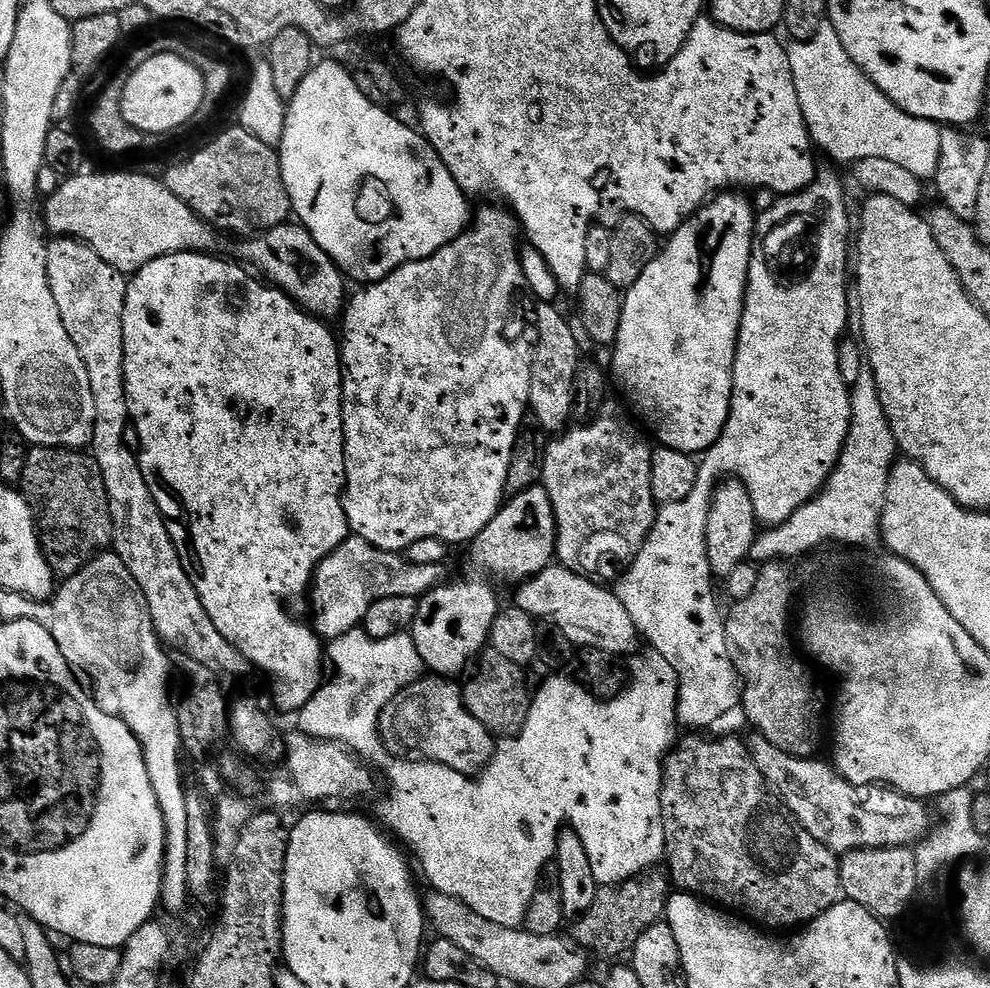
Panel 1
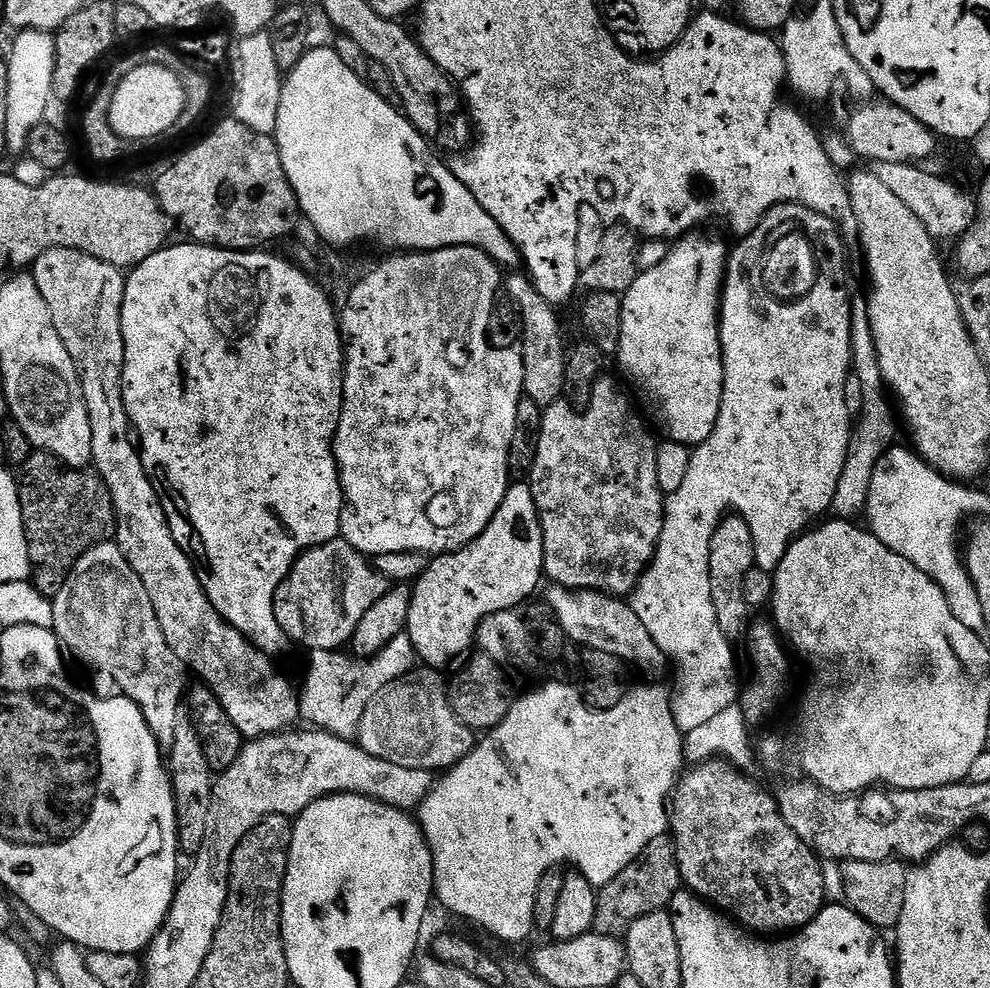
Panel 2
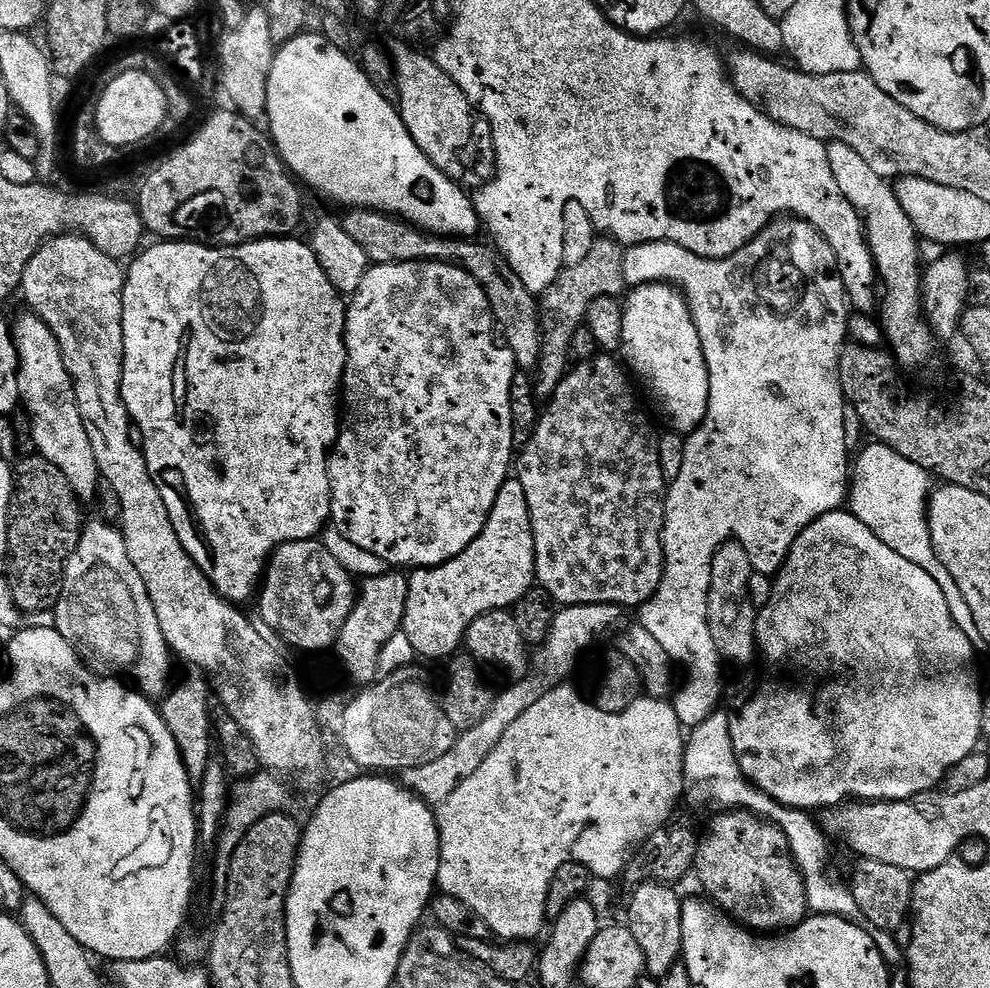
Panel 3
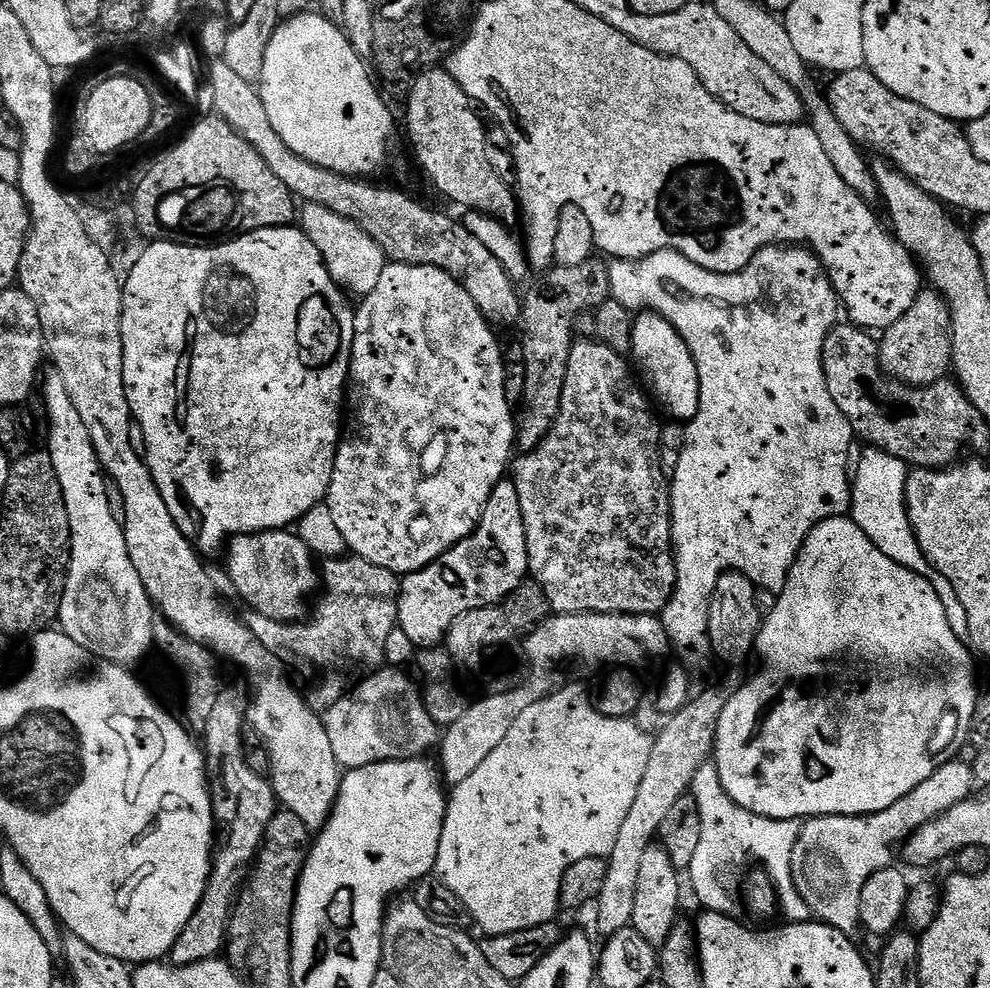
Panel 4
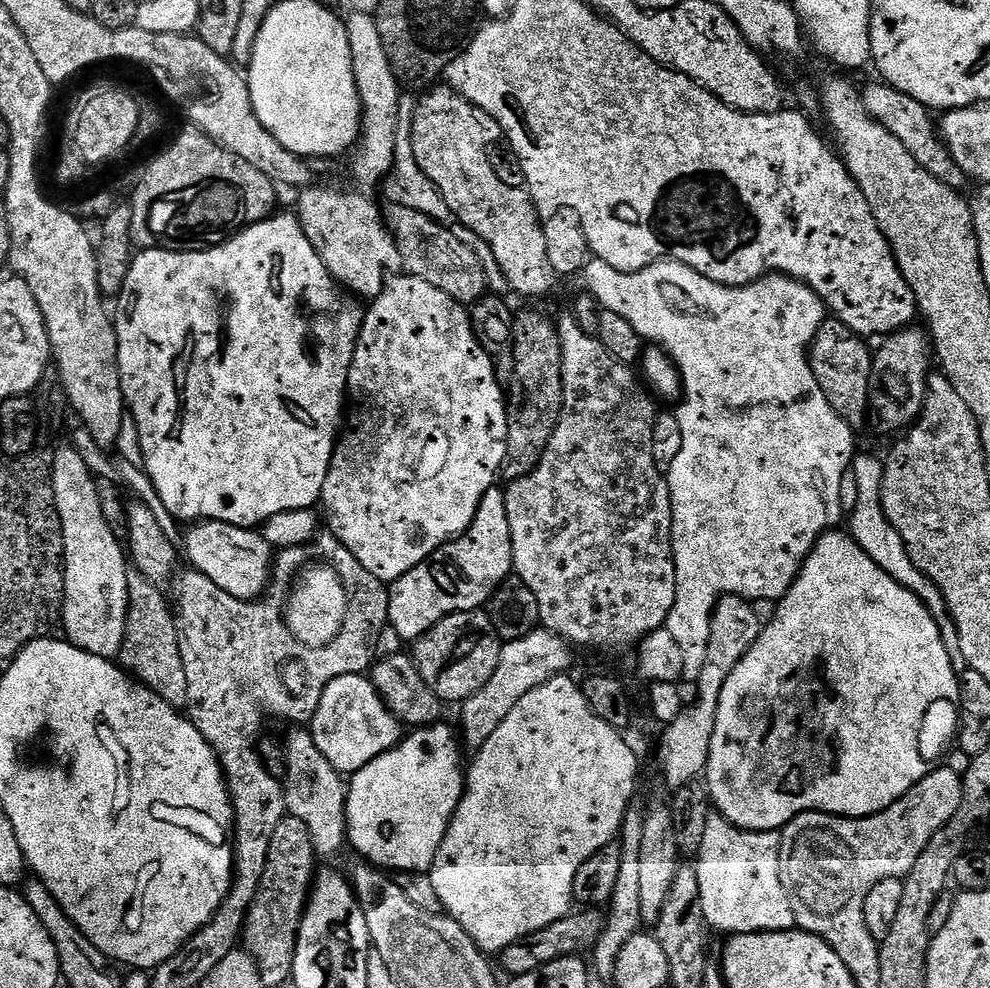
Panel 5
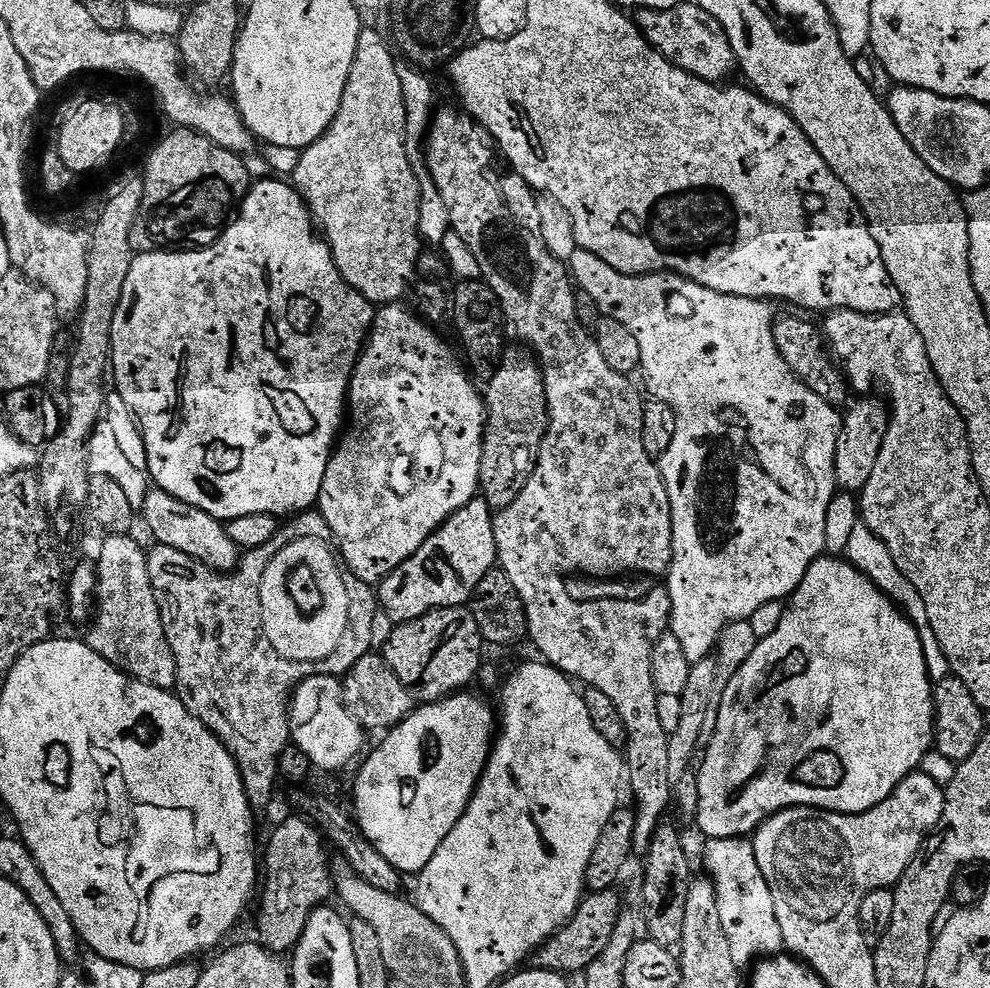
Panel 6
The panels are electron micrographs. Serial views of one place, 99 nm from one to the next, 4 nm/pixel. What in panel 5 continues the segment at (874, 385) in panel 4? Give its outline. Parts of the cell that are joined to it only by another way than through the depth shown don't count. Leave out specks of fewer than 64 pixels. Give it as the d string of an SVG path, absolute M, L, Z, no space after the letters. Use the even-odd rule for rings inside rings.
M828 318L813 338L810 349L814 378L818 378L822 394L826 394L834 411L856 430L860 430L870 416L868 379L873 353L864 344L867 343L841 320Z

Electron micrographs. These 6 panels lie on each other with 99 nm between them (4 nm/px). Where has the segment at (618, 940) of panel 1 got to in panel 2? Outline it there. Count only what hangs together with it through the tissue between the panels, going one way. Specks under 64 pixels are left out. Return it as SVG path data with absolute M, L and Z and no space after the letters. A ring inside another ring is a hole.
M665 834L654 838L637 863L631 864L614 882L599 889L596 898L595 931L602 936L623 937L638 918L646 914L665 911L671 905L674 894L682 891L680 867L676 857L676 841Z

